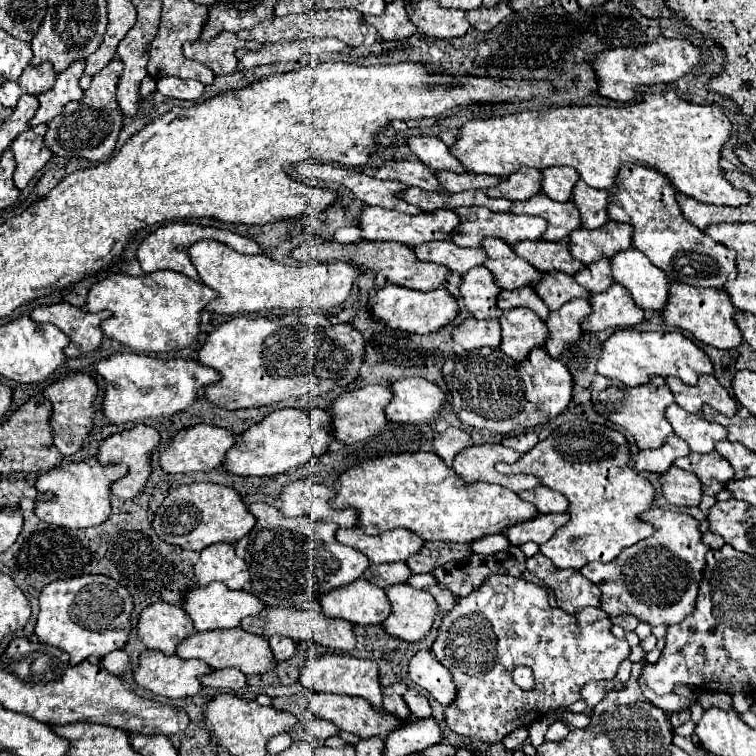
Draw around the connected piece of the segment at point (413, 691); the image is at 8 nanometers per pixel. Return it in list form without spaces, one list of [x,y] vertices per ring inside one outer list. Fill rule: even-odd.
[[[408,687],[408,691],[402,697],[404,697],[408,709],[412,711],[414,719],[430,717],[430,703],[428,703],[428,699],[416,687]]]

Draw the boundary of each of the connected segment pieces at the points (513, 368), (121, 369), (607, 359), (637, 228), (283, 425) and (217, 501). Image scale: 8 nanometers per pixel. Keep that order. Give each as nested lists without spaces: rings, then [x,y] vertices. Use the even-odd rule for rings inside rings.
[[[490,347],[452,355],[450,359],[444,359],[442,377],[452,393],[452,409],[456,417],[466,425],[490,429],[494,433],[512,433],[544,425],[568,407],[572,395],[570,373],[558,359],[546,355],[542,347],[532,349],[520,363],[502,355],[500,349]]]
[[[114,353],[96,361],[94,371],[106,381],[102,413],[116,425],[180,413],[194,405],[206,385],[220,379],[214,369],[204,367],[194,359],[156,359],[142,353]]]
[[[618,329],[614,331],[604,343],[602,351],[596,363],[596,373],[608,379],[618,379],[626,387],[638,387],[640,383],[648,383],[654,375],[674,375],[680,377],[686,385],[694,385],[698,381],[698,375],[712,373],[712,363],[708,355],[698,349],[690,339],[686,339],[682,333],[642,333],[636,329]]]
[[[624,163],[616,175],[614,187],[608,197],[608,217],[634,227],[632,245],[662,269],[670,281],[720,289],[726,279],[734,279],[734,251],[726,251],[726,247],[706,239],[698,227],[684,223],[678,211],[676,191],[666,183],[664,175],[642,165]]]
[[[280,409],[254,423],[242,435],[238,435],[234,447],[226,451],[222,467],[240,477],[270,477],[286,473],[292,467],[308,463],[312,457],[326,453],[332,441],[330,417],[324,409]]]
[[[190,483],[172,489],[152,517],[152,529],[162,541],[190,551],[202,551],[218,541],[236,543],[254,523],[256,519],[248,513],[240,495],[230,487],[214,483]]]

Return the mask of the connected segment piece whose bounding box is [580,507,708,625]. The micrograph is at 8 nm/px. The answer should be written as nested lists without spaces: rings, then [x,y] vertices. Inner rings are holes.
[[[654,507],[640,517],[654,527],[652,537],[626,547],[610,563],[586,563],[580,573],[592,583],[598,583],[602,591],[602,609],[610,617],[636,615],[648,625],[680,623],[690,611],[694,611],[708,547],[702,545],[698,521],[692,515]]]

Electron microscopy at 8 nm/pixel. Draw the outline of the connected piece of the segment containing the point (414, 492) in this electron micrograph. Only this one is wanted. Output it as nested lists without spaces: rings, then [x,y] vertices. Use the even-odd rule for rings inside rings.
[[[414,451],[414,453],[390,453],[376,459],[370,459],[362,465],[350,467],[340,475],[340,491],[332,499],[332,505],[338,509],[352,507],[358,511],[358,527],[368,535],[378,535],[380,531],[390,531],[396,527],[410,529],[422,539],[428,541],[452,541],[452,543],[472,543],[492,533],[504,533],[510,525],[530,521],[538,515],[532,503],[518,499],[518,495],[506,487],[490,485],[484,481],[466,483],[462,481],[452,467],[448,467],[432,451]]]

